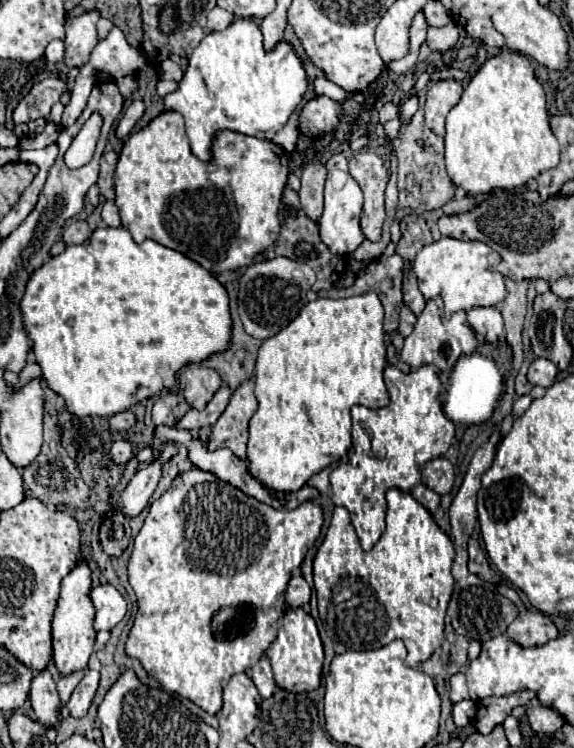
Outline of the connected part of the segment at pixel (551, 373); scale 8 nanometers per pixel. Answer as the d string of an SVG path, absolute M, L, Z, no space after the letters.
M536 359L532 365L530 365L530 371L528 371L528 381L532 385L540 385L540 387L550 387L554 381L556 381L556 375L558 375L558 367L548 361L548 359Z

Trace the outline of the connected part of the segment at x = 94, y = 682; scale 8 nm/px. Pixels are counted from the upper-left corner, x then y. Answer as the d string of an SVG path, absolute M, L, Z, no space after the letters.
M90 669L86 671L86 677L80 681L80 685L74 689L70 701L66 703L66 709L72 717L86 717L90 703L98 689L98 679L100 679L98 671L90 671Z

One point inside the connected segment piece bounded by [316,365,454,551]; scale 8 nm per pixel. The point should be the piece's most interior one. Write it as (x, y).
(391, 444)

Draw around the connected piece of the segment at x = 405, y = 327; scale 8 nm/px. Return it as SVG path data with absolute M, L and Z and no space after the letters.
M402 305L402 309L400 309L400 327L398 327L402 337L408 337L412 333L414 323L416 323L416 315L406 305Z

